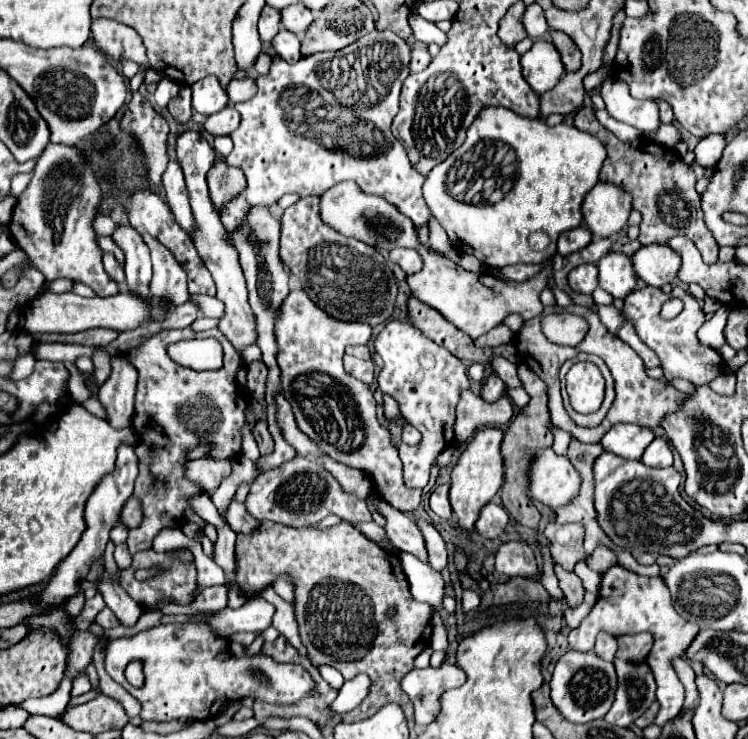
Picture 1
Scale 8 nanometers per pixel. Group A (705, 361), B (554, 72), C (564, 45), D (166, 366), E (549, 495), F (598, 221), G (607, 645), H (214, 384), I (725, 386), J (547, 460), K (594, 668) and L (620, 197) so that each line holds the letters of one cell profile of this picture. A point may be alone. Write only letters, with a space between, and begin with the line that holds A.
A
B
C
D H
E J
F L
G
I
K

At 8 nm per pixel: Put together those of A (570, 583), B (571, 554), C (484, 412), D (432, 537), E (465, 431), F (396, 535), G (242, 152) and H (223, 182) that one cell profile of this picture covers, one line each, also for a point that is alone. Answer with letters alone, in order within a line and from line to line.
A
B
C E
D
F
G
H

